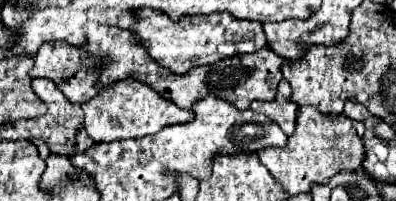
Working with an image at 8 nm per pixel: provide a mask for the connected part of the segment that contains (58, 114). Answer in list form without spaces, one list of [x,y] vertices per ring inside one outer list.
[[[34,78],[32,80],[32,88],[36,92],[36,96],[40,96],[40,100],[46,102],[48,112],[42,116],[42,138],[48,144],[52,154],[60,154],[60,156],[74,156],[80,154],[84,150],[88,150],[94,140],[86,134],[84,130],[84,114],[82,108],[78,104],[72,104],[60,90],[58,86],[48,80],[48,78]]]

